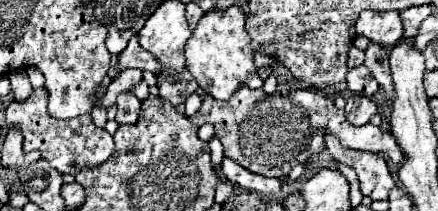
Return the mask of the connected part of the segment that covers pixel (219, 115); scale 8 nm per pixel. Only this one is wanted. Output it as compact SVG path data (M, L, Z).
M290 84L290 88L284 90L284 94L266 94L244 86L238 88L226 102L218 102L212 100L212 96L202 94L202 106L190 120L192 124L210 122L214 126L216 138L224 146L224 156L232 158L234 162L238 162L254 174L270 178L286 178L296 164L306 164L320 156L326 150L326 130L338 136L344 148L382 154L390 158L396 166L400 166L400 162L404 160L390 132L382 132L374 124L348 124L344 120L342 110L332 104L332 98L322 96L320 90L296 88L294 84Z

